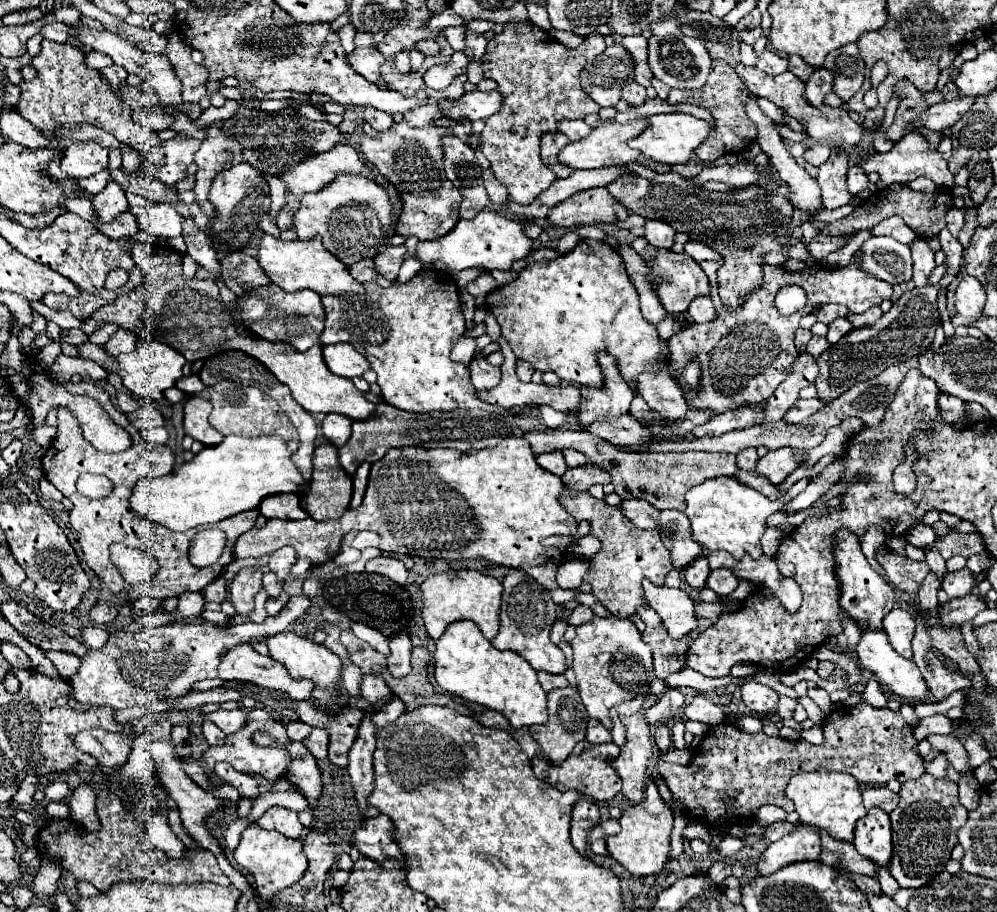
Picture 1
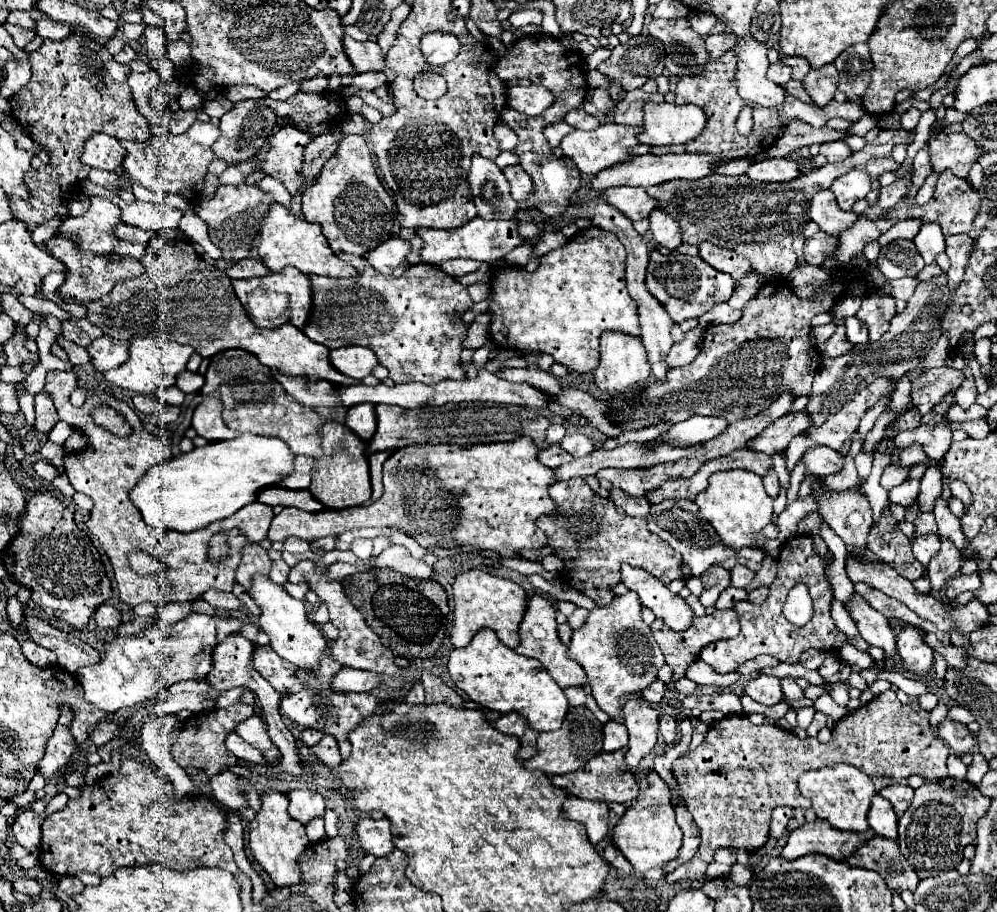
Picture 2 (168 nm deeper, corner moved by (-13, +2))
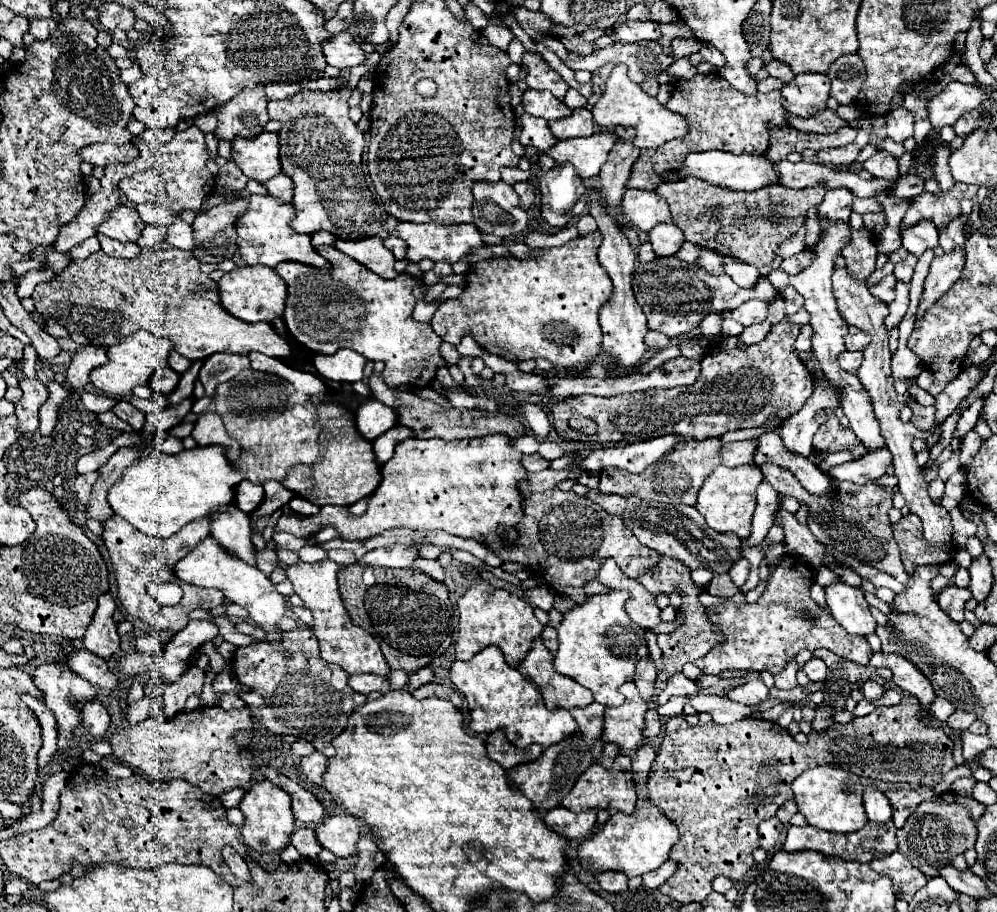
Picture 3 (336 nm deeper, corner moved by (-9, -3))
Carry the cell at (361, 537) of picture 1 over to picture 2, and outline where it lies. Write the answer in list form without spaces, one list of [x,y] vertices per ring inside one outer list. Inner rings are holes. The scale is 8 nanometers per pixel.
[[[355,539],[349,547],[359,559],[367,559],[373,551],[373,539]]]

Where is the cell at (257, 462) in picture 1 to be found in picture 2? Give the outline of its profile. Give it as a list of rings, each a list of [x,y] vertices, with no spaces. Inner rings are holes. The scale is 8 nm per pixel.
[[[243,433],[231,441],[213,441],[149,467],[129,499],[153,529],[189,533],[253,503],[261,489],[275,485],[293,471],[293,459],[295,455],[285,441]]]

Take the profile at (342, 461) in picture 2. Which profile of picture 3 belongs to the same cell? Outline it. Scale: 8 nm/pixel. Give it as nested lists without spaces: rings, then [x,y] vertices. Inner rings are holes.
[[[321,402],[317,406],[317,412],[321,424],[321,434],[319,434],[321,458],[309,466],[295,466],[283,482],[285,488],[293,490],[297,496],[303,496],[305,500],[317,506],[325,504],[351,506],[363,498],[369,498],[381,482],[371,442],[359,436],[353,414],[347,412],[345,408],[333,402]]]

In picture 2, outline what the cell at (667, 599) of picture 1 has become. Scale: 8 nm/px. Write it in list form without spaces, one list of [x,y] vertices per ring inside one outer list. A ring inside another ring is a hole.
[[[621,563],[621,583],[635,591],[641,599],[641,605],[651,609],[655,617],[673,631],[683,631],[693,621],[693,611],[689,609],[689,605],[647,571]]]

